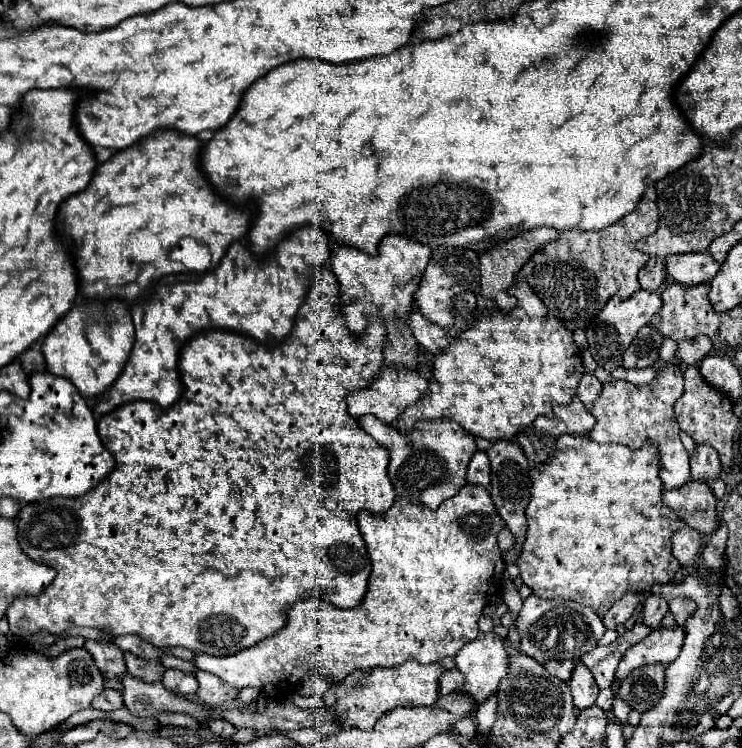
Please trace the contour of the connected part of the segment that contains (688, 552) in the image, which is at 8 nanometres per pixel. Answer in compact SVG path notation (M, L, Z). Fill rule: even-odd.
M682 528L672 536L672 554L678 558L678 562L684 568L692 568L696 562L696 556L702 548L702 538L692 528Z

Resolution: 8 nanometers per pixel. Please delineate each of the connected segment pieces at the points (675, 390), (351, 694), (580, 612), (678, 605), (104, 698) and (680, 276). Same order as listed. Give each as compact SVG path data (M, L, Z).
M666 364L658 370L658 376L646 384L636 386L626 380L616 380L602 386L600 398L592 406L596 426L588 434L596 442L620 442L628 448L640 448L650 438L660 450L660 480L666 490L676 490L690 482L690 456L680 442L680 428L674 416L674 402L684 392L682 370L678 364Z
M406 660L396 668L366 668L348 674L336 688L334 712L340 724L354 726L360 730L374 728L376 720L394 710L396 706L434 706L438 700L438 676L442 676L444 666L440 664L418 664L416 660Z
M534 594L524 600L524 606L518 614L518 628L522 652L532 656L536 662L544 662L550 658L578 660L582 654L590 652L590 648L598 644L606 630L594 608L586 608L572 600L542 600Z
M674 598L668 602L670 612L676 618L676 624L682 626L682 620L686 620L686 616L690 616L690 612L694 612L694 602L686 600L686 598Z
M104 690L100 696L96 696L92 700L92 708L100 708L100 710L118 710L122 708L122 694L118 690Z
M674 254L666 258L666 272L674 278L674 282L686 286L698 286L710 282L718 272L718 262L704 254Z

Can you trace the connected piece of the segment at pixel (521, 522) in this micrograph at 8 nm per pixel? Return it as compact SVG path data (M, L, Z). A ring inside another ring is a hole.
M498 440L494 442L494 446L486 452L488 458L490 458L490 464L492 464L492 484L490 484L490 496L494 500L494 506L498 510L498 514L502 516L502 520L506 522L506 526L510 528L510 532L514 534L516 538L516 548L506 556L508 562L514 562L516 560L516 554L526 538L526 504L530 502L530 488L532 488L532 478L528 476L530 474L530 462L524 454L524 450L520 448L518 442L512 442L512 440Z

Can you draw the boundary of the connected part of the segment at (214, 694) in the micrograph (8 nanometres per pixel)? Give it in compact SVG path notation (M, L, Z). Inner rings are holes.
M196 672L196 680L200 684L198 688L198 698L202 704L206 706L224 706L228 702L232 702L238 694L238 688L232 688L228 684L224 684L218 676L210 674L210 672Z

